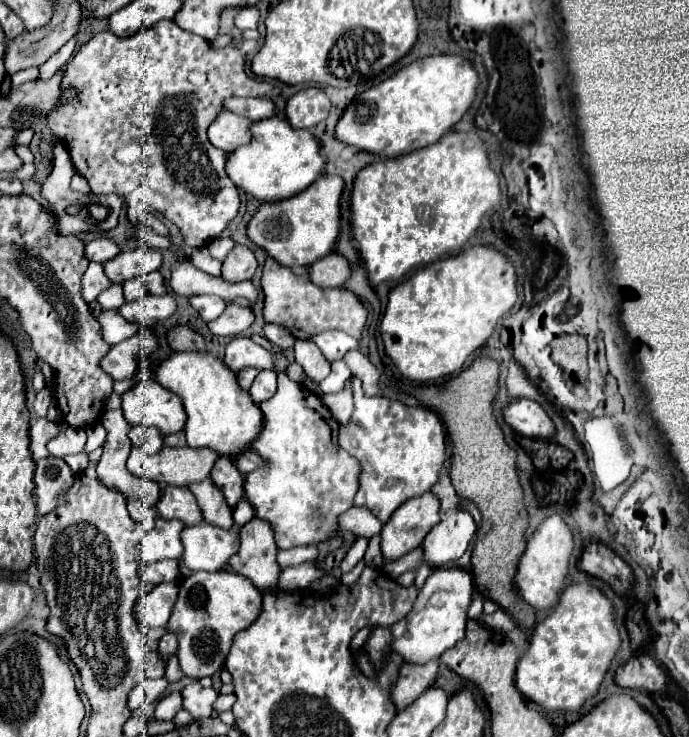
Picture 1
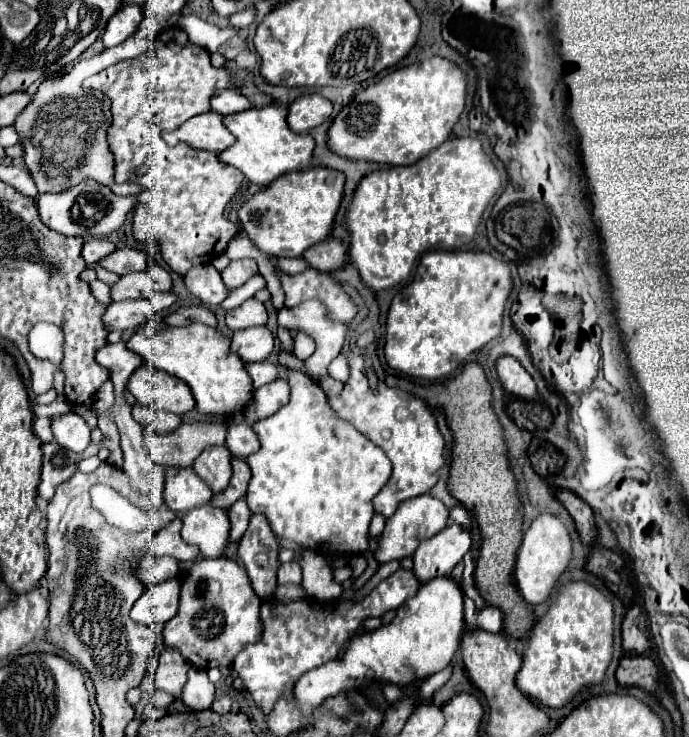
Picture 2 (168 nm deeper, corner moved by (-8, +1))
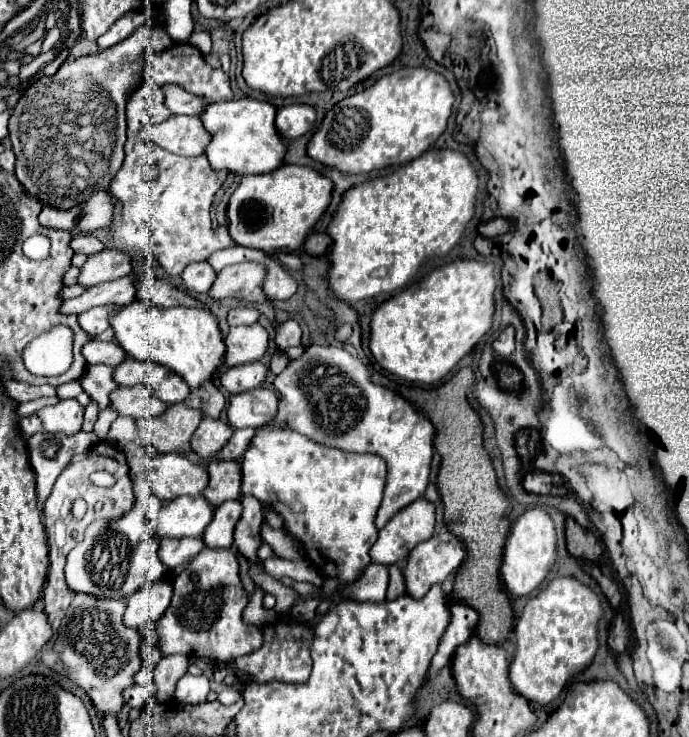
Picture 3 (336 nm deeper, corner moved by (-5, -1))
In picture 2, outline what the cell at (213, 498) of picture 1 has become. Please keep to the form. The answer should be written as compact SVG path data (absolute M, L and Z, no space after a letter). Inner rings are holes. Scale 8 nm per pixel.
M210 445L210 449L202 451L200 457L196 457L192 469L212 487L214 493L220 493L230 483L230 453L226 445Z

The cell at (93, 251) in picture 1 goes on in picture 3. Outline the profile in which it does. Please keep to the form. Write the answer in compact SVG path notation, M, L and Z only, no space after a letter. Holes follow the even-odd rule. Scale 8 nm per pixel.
M93 235L73 237L71 247L73 247L75 253L83 253L83 255L95 255L95 253L101 253L105 249L105 245L97 237L93 237Z

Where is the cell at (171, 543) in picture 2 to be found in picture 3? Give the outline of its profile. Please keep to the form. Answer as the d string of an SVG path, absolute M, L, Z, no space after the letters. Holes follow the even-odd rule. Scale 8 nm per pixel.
M161 539L159 557L165 563L165 567L175 569L177 565L189 561L193 555L197 555L205 547L203 539Z

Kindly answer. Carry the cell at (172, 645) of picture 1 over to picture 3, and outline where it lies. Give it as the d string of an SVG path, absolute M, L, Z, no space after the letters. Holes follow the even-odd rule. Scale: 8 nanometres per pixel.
M169 655L163 657L155 667L155 685L157 685L157 699L169 701L173 699L173 691L177 681L187 673L189 657L185 655Z

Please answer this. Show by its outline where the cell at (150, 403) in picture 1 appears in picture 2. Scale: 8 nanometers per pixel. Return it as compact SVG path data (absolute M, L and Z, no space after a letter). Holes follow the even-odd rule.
M144 363L130 375L126 389L140 405L148 405L152 409L164 409L178 415L194 409L194 397L184 381L160 369L148 369Z

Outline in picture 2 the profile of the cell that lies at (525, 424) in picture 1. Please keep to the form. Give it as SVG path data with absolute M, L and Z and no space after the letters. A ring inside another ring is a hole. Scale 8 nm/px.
M502 355L496 359L496 371L498 377L504 385L504 389L514 395L514 397L522 397L524 401L538 401L538 393L536 393L536 383L534 379L528 375L528 371L520 365L520 361L514 361L512 355Z

